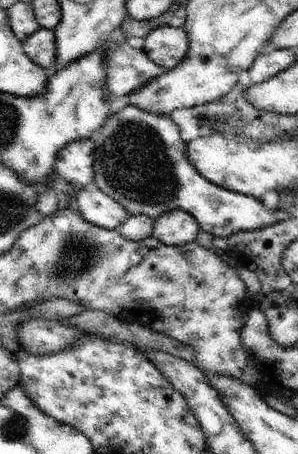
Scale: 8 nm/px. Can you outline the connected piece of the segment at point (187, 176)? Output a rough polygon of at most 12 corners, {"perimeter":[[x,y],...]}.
{"perimeter":[[111,112],[96,185],[131,216],[180,209],[220,244],[279,223],[188,159],[166,113]]}

